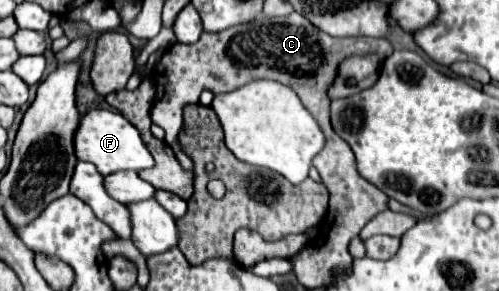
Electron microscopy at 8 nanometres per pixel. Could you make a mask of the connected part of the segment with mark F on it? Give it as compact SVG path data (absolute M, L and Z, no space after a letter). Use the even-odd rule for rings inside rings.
M101 108L89 110L81 118L79 128L75 132L75 154L79 160L95 164L103 176L119 172L119 170L141 172L145 168L153 168L153 162L155 162L151 152L145 148L145 144L139 136L139 130L127 118L123 118L119 112L101 110Z

